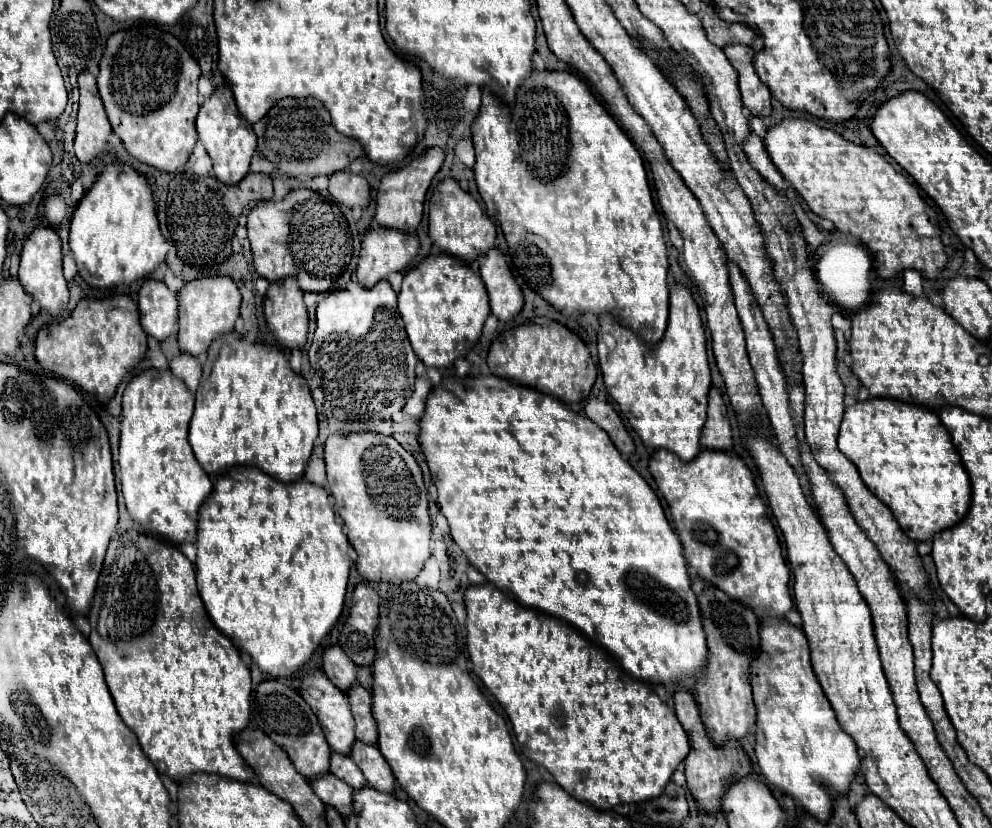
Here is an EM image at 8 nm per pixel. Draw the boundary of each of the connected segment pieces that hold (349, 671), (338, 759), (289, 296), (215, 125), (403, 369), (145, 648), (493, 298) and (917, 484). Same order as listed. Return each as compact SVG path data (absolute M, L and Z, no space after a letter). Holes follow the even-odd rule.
M330 646L324 650L322 668L332 684L336 684L342 692L348 692L348 686L356 680L356 666L340 646Z
M332 752L332 756L330 756L330 774L338 776L340 780L344 780L344 782L346 782L348 786L352 786L354 790L366 786L364 774L362 774L360 768L354 764L354 760L352 760L350 756L342 756L342 754L338 754L338 752Z
M296 276L270 284L264 298L264 316L282 348L292 350L306 344L308 312Z
M218 86L212 96L204 100L196 118L196 130L200 142L214 162L216 178L226 184L238 184L250 170L250 158L256 150L256 134L252 132L248 120L238 112L232 90L228 86Z
M350 280L338 292L328 294L318 304L318 310L316 310L316 332L314 332L312 346L308 350L308 358L314 368L310 386L314 390L312 396L314 396L314 402L318 408L318 420L320 420L318 438L326 440L334 432L344 432L344 434L382 432L398 440L400 432L394 432L396 426L392 426L392 418L396 412L404 408L406 400L414 392L414 366L418 360L406 336L402 318L398 314L396 292L392 290L390 282L380 280L378 284L374 284L374 288L364 288L362 284Z
M126 530L126 532L122 532L122 534L118 534L112 542L110 542L110 546L108 546L108 552L106 552L106 558L104 558L104 566L102 566L102 572L100 572L100 576L98 576L98 586L96 586L96 594L94 594L94 600L92 600L92 604L90 604L90 610L88 610L88 622L90 622L90 626L92 626L92 632L90 632L90 636L88 636L88 640L90 640L90 644L92 644L92 648L94 648L94 652L96 652L96 656L98 656L98 660L100 660L100 664L102 664L102 670L104 670L104 678L106 678L106 684L108 684L108 690L110 690L110 694L112 694L112 698L114 698L114 704L116 704L116 708L118 708L118 714L122 716L122 720L126 722L126 726L138 736L138 740L140 740L140 746L142 746L142 750L144 750L144 754L152 760L152 764L156 766L156 770L160 772L160 774L166 774L166 776L170 776L172 780L182 780L182 778L186 778L186 776L190 776L190 774L196 774L196 772L206 772L206 774L218 774L218 776L228 776L228 778L234 778L234 780L240 780L240 782L250 782L252 778L254 778L254 772L252 772L252 768L248 768L248 764L242 760L242 756L238 754L238 750L234 748L234 742L232 742L232 732L238 732L238 730L244 730L246 726L248 726L248 718L250 718L250 692L252 692L252 686L250 686L250 670L248 670L248 666L240 660L240 652L238 652L238 648L230 642L230 638L228 636L224 636L224 634L220 634L218 630L216 630L216 626L212 624L212 620L210 620L210 616L206 614L206 608L204 608L204 604L202 604L202 598L200 598L200 594L198 594L198 588L196 588L196 578L194 578L194 564L180 552L180 548L176 548L176 546L172 546L172 544L164 544L164 542L158 542L160 538L154 538L154 536L148 536L148 534L142 534L142 532L138 532L138 530ZM198 620L210 620L210 628L206 628L204 632L200 630L200 624L198 624Z
M490 248L480 256L480 276L488 288L492 314L500 320L510 320L524 306L522 290L512 276L504 254L498 248Z
M888 398L858 402L844 412L838 448L854 462L870 492L892 510L900 528L916 542L928 542L936 532L956 526L970 508L970 478L948 430L928 408Z

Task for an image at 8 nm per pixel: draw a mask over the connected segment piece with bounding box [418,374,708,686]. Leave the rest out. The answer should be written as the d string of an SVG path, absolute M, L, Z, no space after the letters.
M478 374L468 378L448 376L426 398L426 410L420 420L418 442L422 454L426 456L434 486L438 488L438 506L450 524L450 532L454 542L466 554L468 562L478 568L488 582L496 584L504 594L512 596L516 602L540 608L552 616L558 616L578 628L584 636L594 640L598 646L614 654L622 668L638 680L658 682L658 684L678 684L682 676L696 678L706 666L706 636L702 630L700 608L696 596L690 588L690 578L684 560L684 548L666 520L662 504L654 490L646 484L646 480L620 456L610 436L596 426L584 414L570 410L566 404L556 400L554 396L542 394L530 386L516 384L512 380L498 378L494 374Z

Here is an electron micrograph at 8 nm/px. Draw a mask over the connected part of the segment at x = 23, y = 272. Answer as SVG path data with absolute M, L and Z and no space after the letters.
M38 226L30 232L20 254L18 278L28 290L28 294L40 302L40 308L44 312L48 312L50 316L60 316L64 312L68 304L68 282L62 274L62 242L52 228Z

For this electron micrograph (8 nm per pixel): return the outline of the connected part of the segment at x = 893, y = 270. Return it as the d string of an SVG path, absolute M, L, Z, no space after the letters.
M790 118L768 130L766 150L784 176L822 218L834 222L838 232L856 236L872 254L878 274L892 280L898 272L918 270L936 280L948 264L938 225L929 218L930 206L918 190L894 170L874 148L856 146L810 120Z

